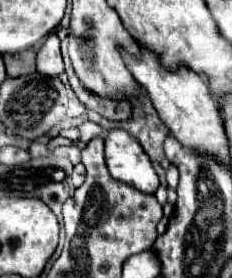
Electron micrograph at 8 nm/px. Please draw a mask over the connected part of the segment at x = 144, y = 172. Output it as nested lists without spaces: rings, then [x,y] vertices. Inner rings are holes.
[[[112,128],[106,136],[106,166],[112,178],[124,180],[146,194],[154,194],[160,186],[148,154],[124,128]]]

